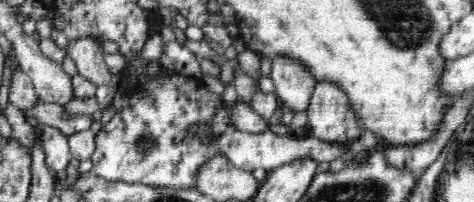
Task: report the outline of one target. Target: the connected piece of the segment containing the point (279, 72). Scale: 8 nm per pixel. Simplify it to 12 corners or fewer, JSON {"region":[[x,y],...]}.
{"region":[[274,58],[271,78],[282,107],[307,111],[314,76],[298,61]]}

